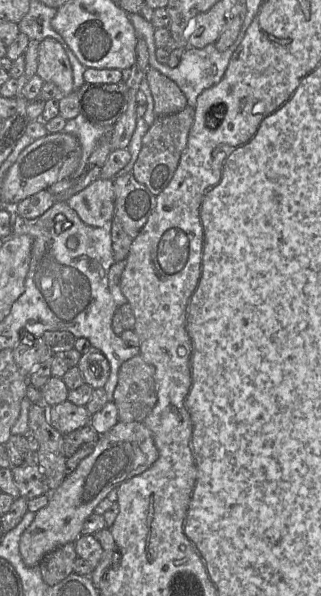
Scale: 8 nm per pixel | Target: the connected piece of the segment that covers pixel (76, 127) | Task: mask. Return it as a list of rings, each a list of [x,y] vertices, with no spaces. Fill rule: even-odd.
[[[81,113],[75,118],[66,121],[66,125],[62,132],[75,136],[79,141],[82,151],[79,165],[75,172],[69,177],[73,180],[81,176],[89,157],[99,140],[105,134],[111,132],[112,127],[97,127],[91,124]]]

